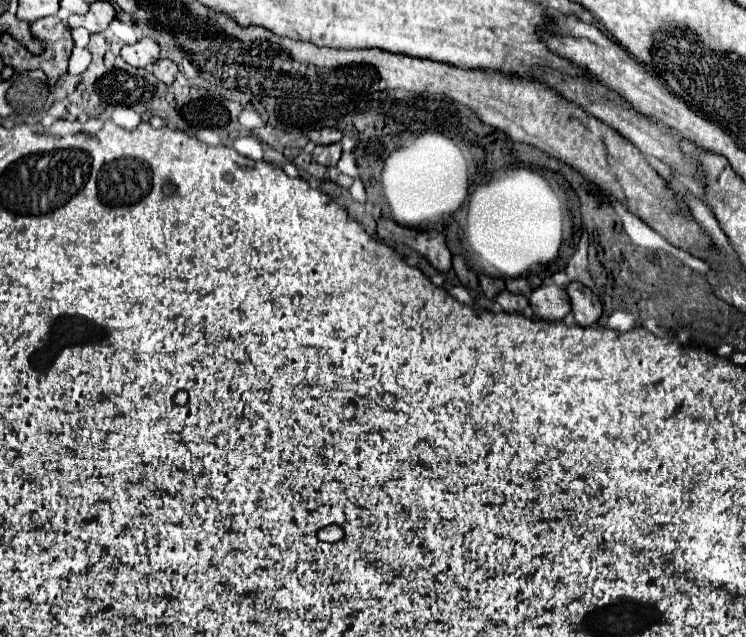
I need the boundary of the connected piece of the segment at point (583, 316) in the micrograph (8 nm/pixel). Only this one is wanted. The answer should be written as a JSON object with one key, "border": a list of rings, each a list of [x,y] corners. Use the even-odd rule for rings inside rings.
{"border":[[[572,282],[566,288],[566,292],[572,302],[572,312],[574,312],[576,324],[584,326],[584,328],[594,326],[602,314],[602,304],[600,304],[598,296],[580,282]]]}

